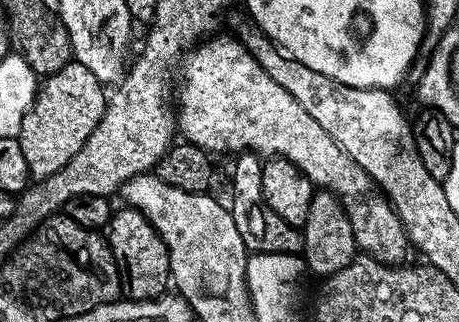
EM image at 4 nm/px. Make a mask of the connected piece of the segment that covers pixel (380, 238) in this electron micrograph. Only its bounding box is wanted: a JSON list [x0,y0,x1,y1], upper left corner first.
[175,37,411,264]

